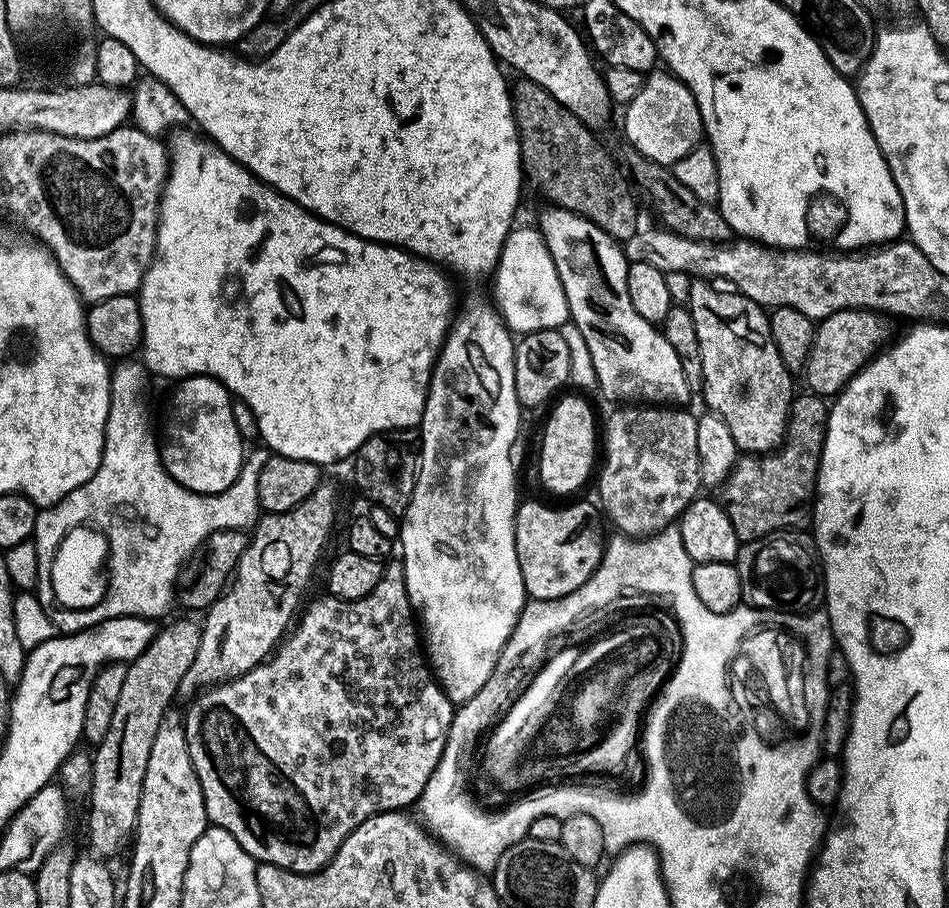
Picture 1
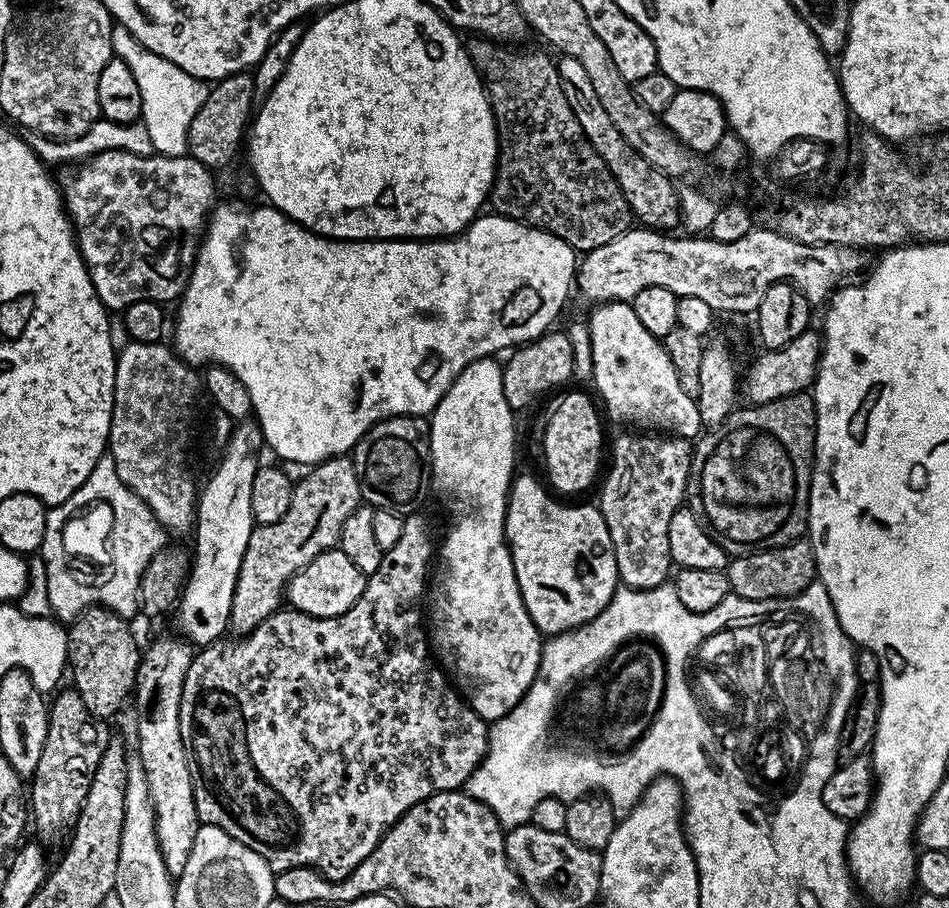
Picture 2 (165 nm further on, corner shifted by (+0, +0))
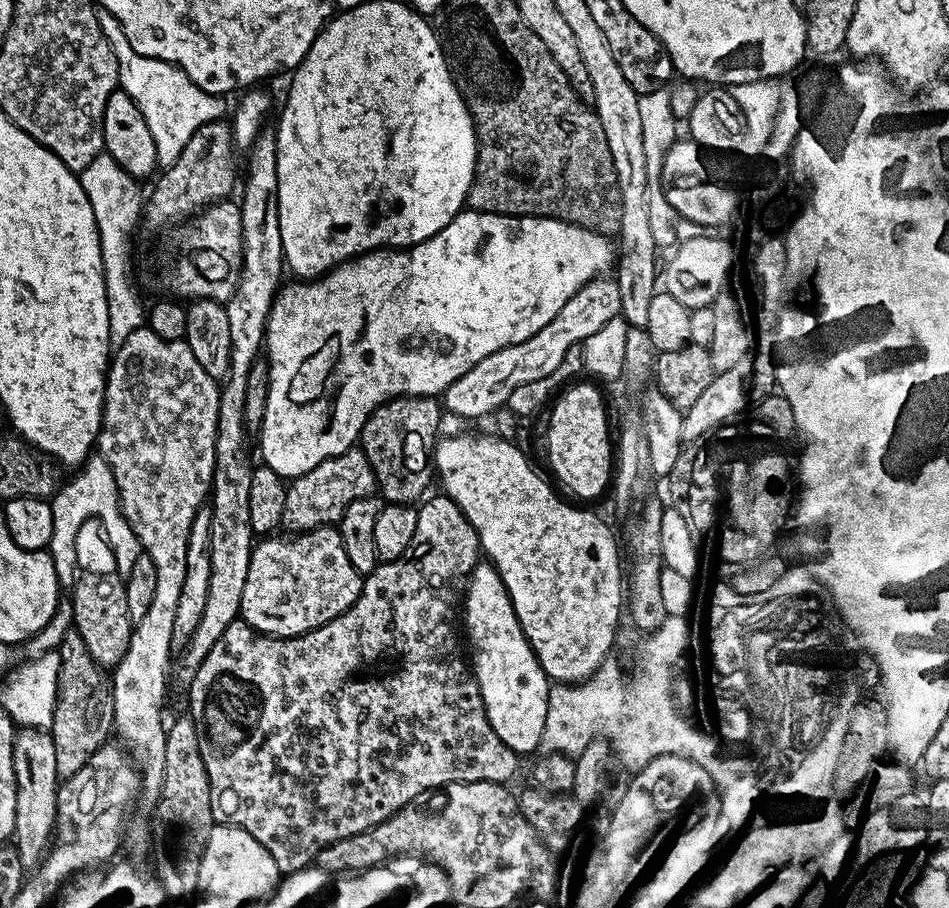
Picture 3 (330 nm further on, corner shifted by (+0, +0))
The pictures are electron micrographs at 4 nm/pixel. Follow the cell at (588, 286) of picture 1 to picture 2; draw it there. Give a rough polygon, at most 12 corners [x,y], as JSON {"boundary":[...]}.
{"boundary":[[631,303],[586,323],[609,414],[699,437],[694,397]]}

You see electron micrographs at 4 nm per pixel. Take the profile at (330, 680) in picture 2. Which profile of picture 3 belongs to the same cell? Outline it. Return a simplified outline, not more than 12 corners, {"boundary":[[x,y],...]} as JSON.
{"boundary":[[451,498],[301,636],[187,685],[213,821],[281,873],[507,785]]}

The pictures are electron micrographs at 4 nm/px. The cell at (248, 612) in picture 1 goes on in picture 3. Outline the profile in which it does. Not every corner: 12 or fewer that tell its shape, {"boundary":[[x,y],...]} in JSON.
{"boundary":[[350,447],[288,484],[283,527],[339,525],[350,502],[376,491]]}

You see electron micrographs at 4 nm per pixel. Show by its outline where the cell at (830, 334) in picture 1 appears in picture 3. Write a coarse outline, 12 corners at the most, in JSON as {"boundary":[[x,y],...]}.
{"boundary":[[764,352],[715,373],[683,409],[685,441],[735,421],[777,387]]}

